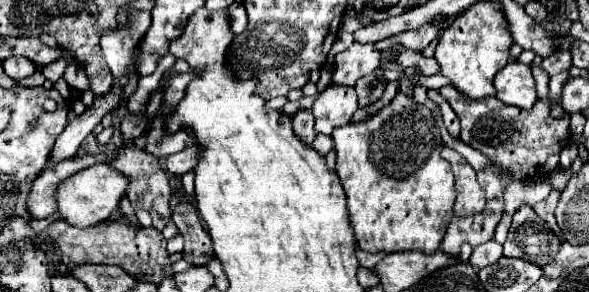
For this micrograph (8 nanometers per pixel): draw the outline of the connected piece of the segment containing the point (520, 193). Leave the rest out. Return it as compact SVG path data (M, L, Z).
M540 177L536 181L512 181L506 189L504 189L504 215L496 227L496 235L494 239L498 243L506 241L508 229L510 229L510 221L512 215L522 207L522 205L534 205L542 199L548 197L548 193L552 191L552 185L548 183L546 177Z

